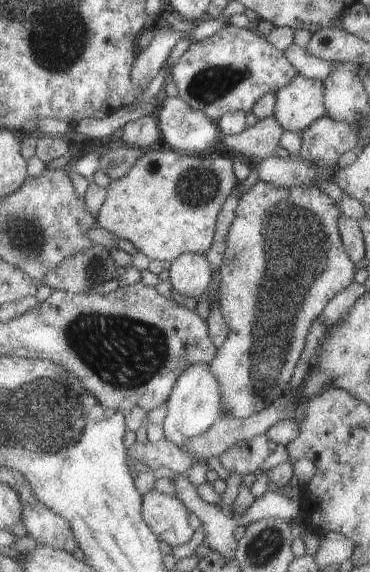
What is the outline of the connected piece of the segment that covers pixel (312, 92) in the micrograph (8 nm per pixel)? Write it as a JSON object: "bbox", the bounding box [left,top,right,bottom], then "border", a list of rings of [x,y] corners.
{"bbox":[275,74,328,135],"border":[[[297,74],[289,85],[278,91],[275,115],[284,131],[301,135],[310,125],[328,113],[326,84]]]}

